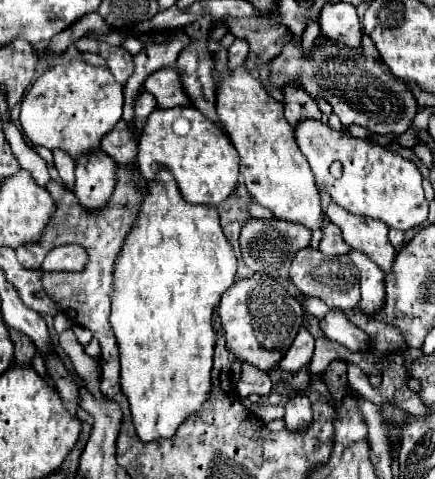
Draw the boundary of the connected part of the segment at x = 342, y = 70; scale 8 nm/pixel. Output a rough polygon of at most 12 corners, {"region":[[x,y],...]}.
{"region":[[331,38],[291,40],[271,84],[325,98],[345,128],[399,136],[419,112],[407,84]]}

